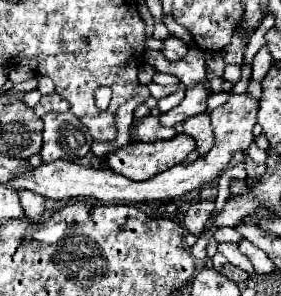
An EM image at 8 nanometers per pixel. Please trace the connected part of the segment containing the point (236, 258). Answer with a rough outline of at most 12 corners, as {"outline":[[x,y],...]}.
{"outline":[[219,243],[217,251],[231,265],[253,273],[253,265],[237,243]]}

